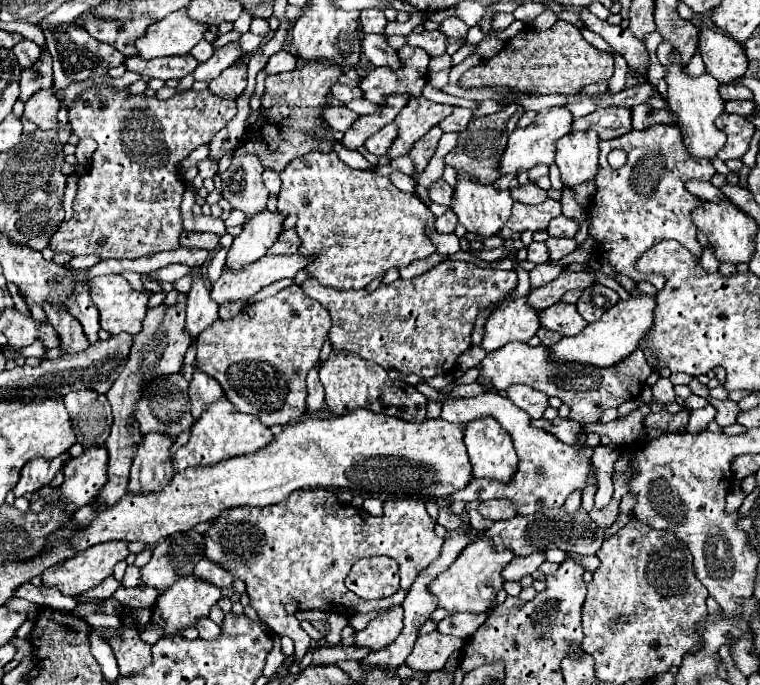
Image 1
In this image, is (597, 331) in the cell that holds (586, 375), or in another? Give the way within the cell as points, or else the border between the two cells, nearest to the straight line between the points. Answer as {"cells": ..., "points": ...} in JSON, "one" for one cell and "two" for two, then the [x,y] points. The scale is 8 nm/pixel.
{"cells":"two","points":[[547,347],[550,358],[556,362],[575,362],[583,365],[597,366],[598,368],[616,366],[618,362],[627,358],[639,347]]}

